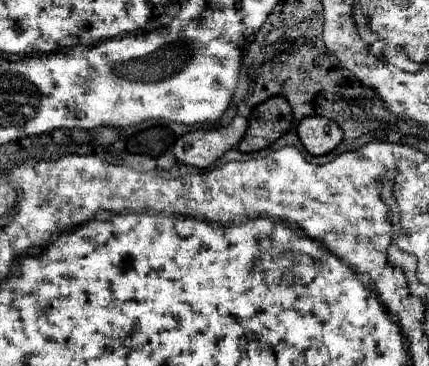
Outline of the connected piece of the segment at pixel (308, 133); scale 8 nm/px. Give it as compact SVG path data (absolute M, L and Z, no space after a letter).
M308 116L298 124L298 136L312 156L332 152L342 142L342 130L324 116Z

